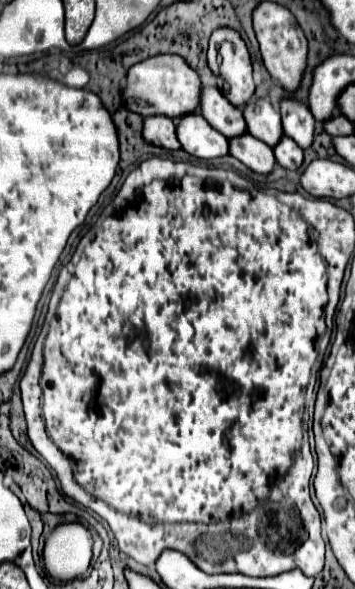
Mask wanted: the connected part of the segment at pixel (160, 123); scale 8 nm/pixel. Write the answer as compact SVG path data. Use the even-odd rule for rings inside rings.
M145 117L145 127L143 127L143 137L147 143L175 151L181 149L181 143L177 141L175 135L175 121L167 117Z

